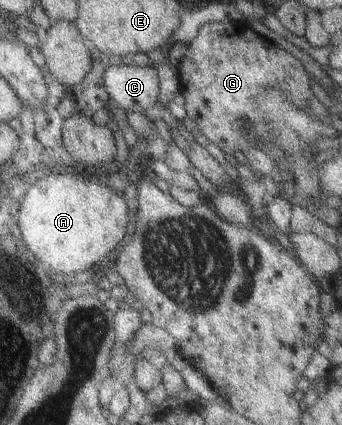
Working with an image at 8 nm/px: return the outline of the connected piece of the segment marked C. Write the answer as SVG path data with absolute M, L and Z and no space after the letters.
M120 63L109 65L102 74L101 82L109 101L125 111L143 112L156 104L158 95L155 66L127 66Z

